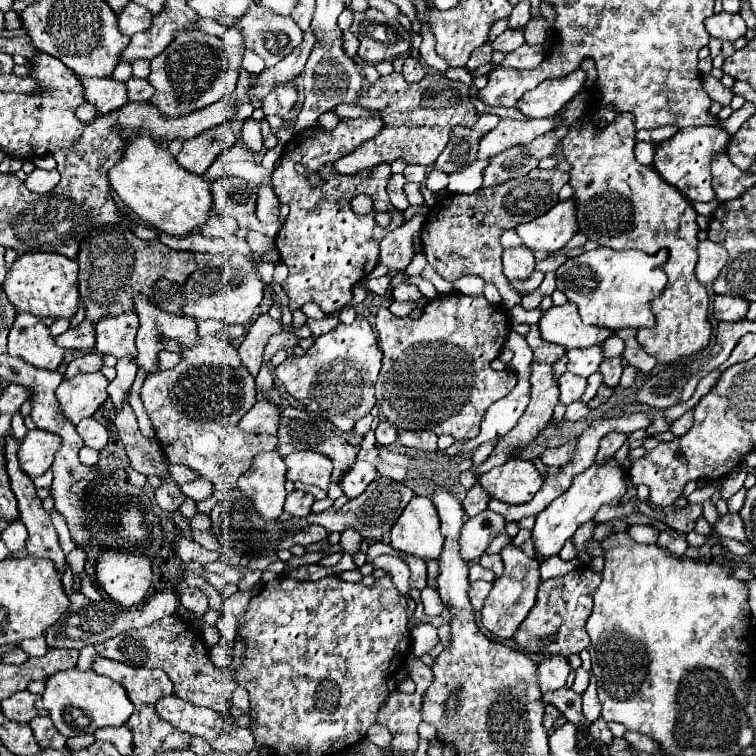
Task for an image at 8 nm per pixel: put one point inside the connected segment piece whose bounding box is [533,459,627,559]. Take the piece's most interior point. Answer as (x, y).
(600, 484)

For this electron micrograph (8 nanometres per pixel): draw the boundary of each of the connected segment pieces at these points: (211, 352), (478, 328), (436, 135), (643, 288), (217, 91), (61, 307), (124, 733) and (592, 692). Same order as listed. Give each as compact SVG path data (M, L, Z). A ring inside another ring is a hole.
M203 335L195 345L189 345L181 351L181 361L169 369L151 373L151 377L145 379L141 387L141 401L145 405L145 411L153 423L155 437L167 457L169 463L185 465L193 471L197 471L201 477L207 477L213 483L213 489L233 489L237 479L251 467L251 457L261 451L271 451L277 447L275 435L251 435L243 433L239 429L241 417L257 403L255 393L255 377L247 371L247 367L241 363L237 355L237 347L225 345L215 335ZM195 421L207 421L207 431L203 437L195 437Z
M453 291L453 293L447 293L447 295L439 295L437 299L429 301L425 307L423 307L423 313L419 319L399 319L395 315L391 315L389 309L379 309L377 315L375 315L375 329L379 333L379 345L381 345L381 351L383 351L383 365L381 365L381 371L379 371L379 377L377 377L377 383L375 383L375 395L377 395L377 405L381 407L383 415L387 417L389 423L393 423L397 429L427 429L427 431L433 431L437 435L451 435L453 439L473 439L477 437L479 433L479 423L485 415L485 411L499 399L503 399L505 395L511 393L511 389L515 387L517 379L515 379L515 371L493 371L491 369L491 361L495 361L505 345L505 339L507 339L507 333L509 333L509 325L511 325L511 317L507 313L507 309L503 309L501 305L491 305L483 295L463 295L459 291Z
M391 73L363 91L359 105L381 111L385 127L377 137L363 143L355 153L335 163L335 169L341 175L353 175L379 163L393 163L395 159L405 159L411 165L429 167L437 161L449 143L451 127L457 123L473 125L477 119L477 111L471 105L469 87L461 81L451 81L441 73L425 75L419 83L413 85L407 83L401 73Z
M607 247L587 251L575 259L567 259L557 271L557 289L577 305L583 323L599 325L613 331L623 327L653 327L655 315L651 311L653 295L659 295L667 285L667 275L661 266L667 260L667 250L655 255L639 251L613 251Z
M201 31L175 33L175 41L159 57L151 59L151 75L147 77L155 87L151 103L167 117L181 117L229 97L237 87L243 51L243 45L231 47L223 39Z
M25 253L15 259L7 269L3 291L17 311L27 311L35 317L65 317L71 319L77 313L77 263L55 253Z
M125 725L123 727L97 729L95 739L103 739L103 741L113 743L121 755L127 755L131 751L131 731Z
M591 675L591 683L587 691L583 693L583 715L587 719L587 725L591 725L599 717L599 699L597 699L597 679Z

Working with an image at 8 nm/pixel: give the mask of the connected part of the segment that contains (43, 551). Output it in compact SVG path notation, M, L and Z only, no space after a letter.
M7 437L5 439L7 443L5 443L5 457L7 457L7 473L9 473L9 479L11 479L11 489L13 489L13 493L15 493L15 497L17 497L17 507L19 507L19 519L23 521L23 525L27 527L27 531L29 531L29 537L27 537L27 541L25 541L25 549L27 549L27 553L29 555L35 555L35 557L47 557L47 559L51 559L53 563L55 563L55 569L59 571L59 573L63 573L65 571L65 553L63 553L63 549L61 549L61 545L59 545L59 539L57 539L57 533L55 533L55 527L53 527L53 523L51 523L51 517L49 517L49 513L41 507L41 499L37 497L37 493L35 493L35 485L33 485L33 479L31 477L27 477L23 471L21 471L21 467L19 467L19 459L17 459L17 449L19 449L19 441L15 439L15 437Z

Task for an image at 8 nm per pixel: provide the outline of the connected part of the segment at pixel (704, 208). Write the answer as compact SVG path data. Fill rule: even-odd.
M714 199L713 201L704 203L704 202L695 202L693 203L693 208L698 215L703 215L706 217L711 217L715 212L715 209L719 206L719 202Z

